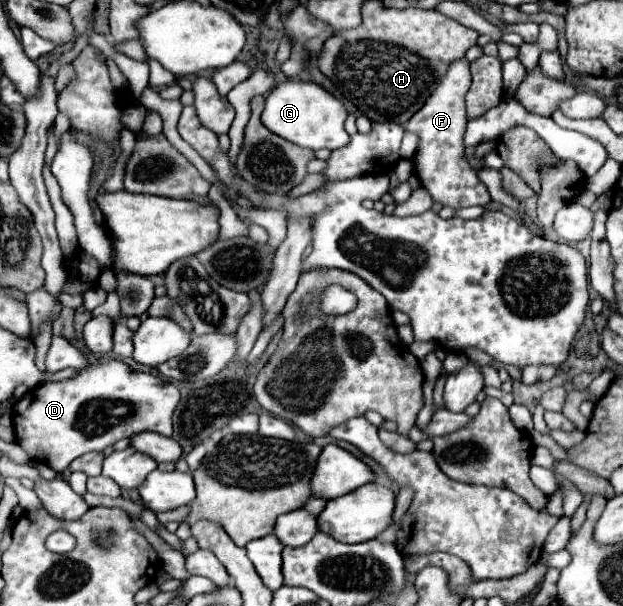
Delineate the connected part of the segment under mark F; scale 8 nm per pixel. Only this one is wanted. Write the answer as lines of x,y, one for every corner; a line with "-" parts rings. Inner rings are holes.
457,59
449,63
447,73
443,75
437,89
429,95
427,103
407,121
407,129
419,135
419,147
415,155
415,173
425,189
429,189
433,201
439,201
447,207
471,207
485,205
491,201
487,187
479,181
477,173
471,165
461,159
465,147
461,145
461,135
465,133
467,117
465,117
465,93
471,85
469,61

